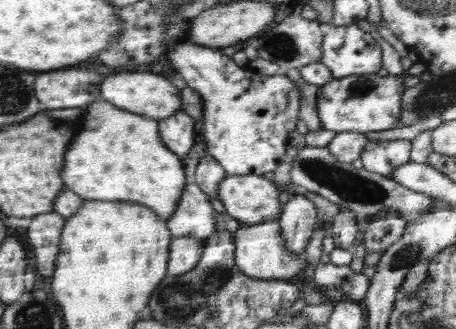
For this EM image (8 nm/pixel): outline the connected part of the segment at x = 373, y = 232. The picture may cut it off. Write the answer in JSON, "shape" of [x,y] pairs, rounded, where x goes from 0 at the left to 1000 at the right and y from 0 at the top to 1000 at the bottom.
{"shape":[[[871,644],[844,663],[816,663],[798,693],[798,760],[805,772],[838,769],[888,708],[895,669]]]}

